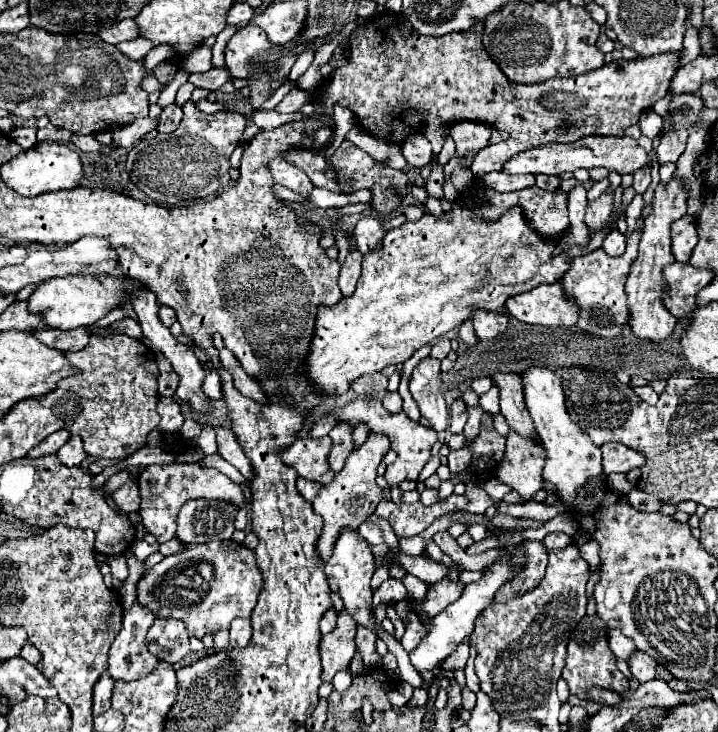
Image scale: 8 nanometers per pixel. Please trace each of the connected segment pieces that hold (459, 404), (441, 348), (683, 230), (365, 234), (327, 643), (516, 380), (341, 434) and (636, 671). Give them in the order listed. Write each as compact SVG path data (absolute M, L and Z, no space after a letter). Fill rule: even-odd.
M456 399L450 407L450 431L452 433L462 433L464 425L466 425L466 405L462 399Z
M438 339L438 341L434 341L434 345L432 345L432 357L436 357L436 359L444 359L446 355L450 353L450 341L448 339Z
M690 215L678 219L672 223L672 253L676 261L688 263L688 257L692 249L696 247L698 237L696 237L696 225Z
M364 217L358 221L356 229L354 229L354 237L358 241L358 249L362 255L372 253L376 249L380 249L380 241L384 237L384 227L382 221L374 219L374 217Z
M342 609L338 613L336 629L328 635L322 635L320 639L320 657L322 657L322 669L324 669L322 679L324 681L332 681L332 677L338 671L348 669L354 657L354 651L356 651L354 635L356 635L356 623L348 615L348 611Z
M494 373L494 385L500 389L500 413L506 417L510 429L524 437L536 437L532 417L524 405L524 387L518 373Z
M348 423L336 425L330 431L330 437L332 437L332 449L328 453L328 465L334 473L338 473L342 471L348 455L352 453L352 427Z
M636 651L632 653L632 657L628 657L628 667L630 667L630 673L632 677L636 677L640 683L646 683L650 679L654 679L654 669L656 669L656 663L652 661L650 655L642 653L642 651Z

